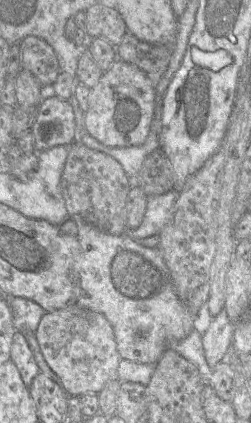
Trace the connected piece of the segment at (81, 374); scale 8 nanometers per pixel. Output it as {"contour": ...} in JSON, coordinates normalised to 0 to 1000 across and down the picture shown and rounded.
{"contour":[[[271,723],[183,738],[151,768],[139,794],[183,856],[231,887],[247,917],[275,936],[390,931],[434,901],[466,894],[482,844],[466,827],[446,768],[406,740],[319,723]]]}

